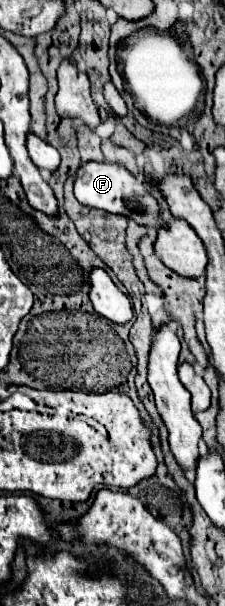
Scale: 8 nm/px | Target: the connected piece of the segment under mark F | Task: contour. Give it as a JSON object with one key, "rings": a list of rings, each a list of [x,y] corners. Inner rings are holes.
{"rings":[[[86,162],[78,168],[78,172],[74,174],[74,194],[78,198],[80,204],[84,206],[92,206],[92,208],[102,208],[106,212],[116,212],[116,214],[126,214],[132,216],[138,224],[144,226],[152,226],[154,222],[158,226],[162,226],[160,220],[160,208],[156,204],[156,200],[144,190],[142,182],[132,176],[124,166],[120,164],[106,164],[106,162]],[[134,212],[138,214],[132,214]]]}

